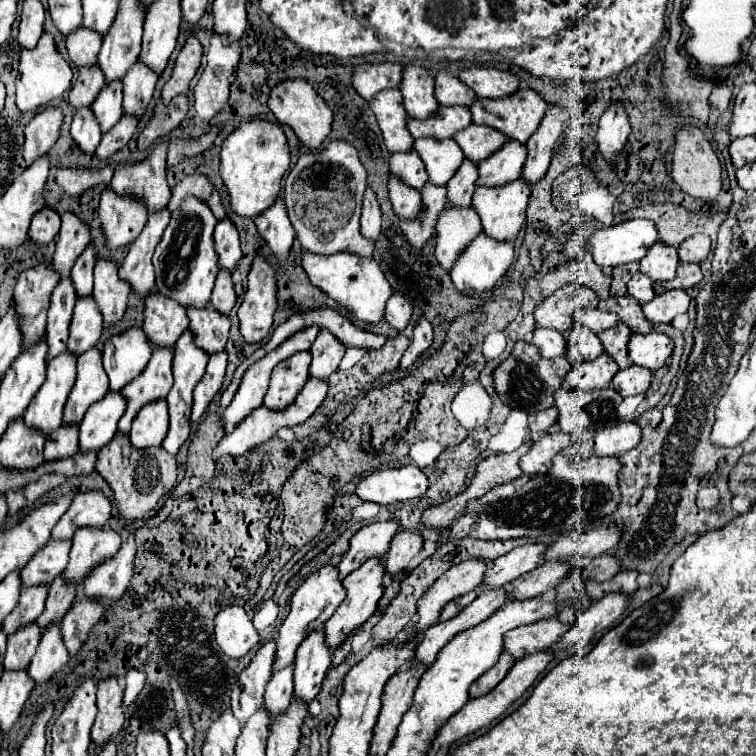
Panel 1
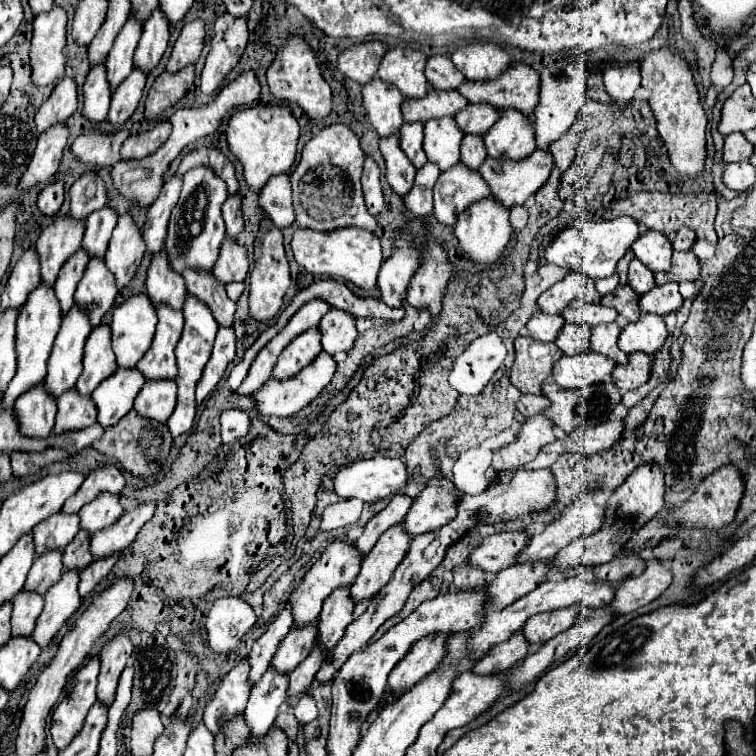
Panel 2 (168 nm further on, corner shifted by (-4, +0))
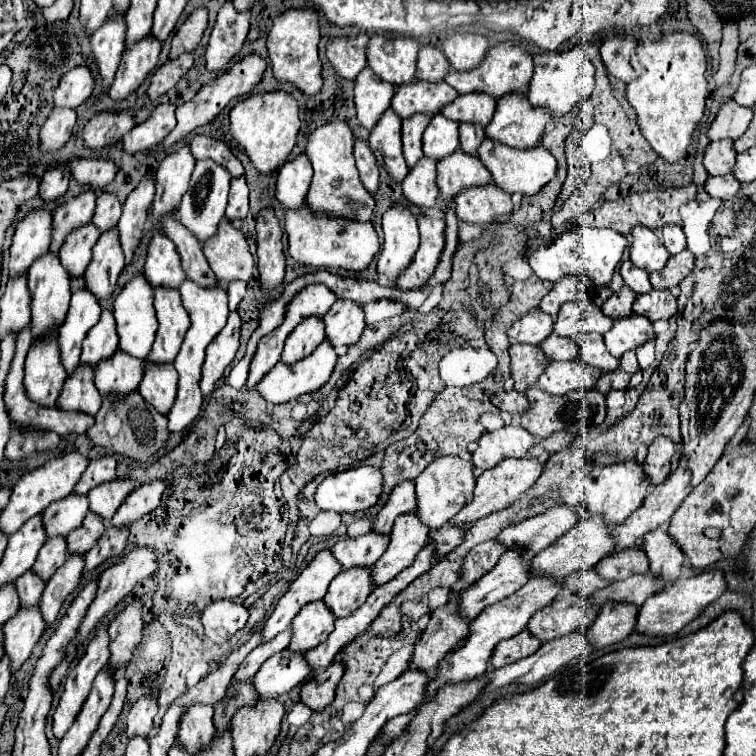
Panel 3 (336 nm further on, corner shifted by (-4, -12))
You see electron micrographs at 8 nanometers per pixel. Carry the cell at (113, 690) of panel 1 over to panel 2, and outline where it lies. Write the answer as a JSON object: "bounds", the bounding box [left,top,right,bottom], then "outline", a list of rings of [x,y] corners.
{"bounds":[98,634,134,708],"outline":[[[120,634],[112,642],[108,642],[100,654],[102,668],[100,668],[100,676],[98,676],[98,702],[106,704],[106,708],[110,708],[110,704],[114,702],[114,692],[118,688],[120,674],[126,666],[126,658],[132,654],[132,650],[134,648],[128,640],[128,634]]]}

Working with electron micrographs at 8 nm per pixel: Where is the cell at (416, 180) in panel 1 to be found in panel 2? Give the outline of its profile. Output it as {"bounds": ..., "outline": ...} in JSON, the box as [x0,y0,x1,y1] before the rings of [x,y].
{"bounds":[400,124,428,168],"outline":[[[404,124],[400,130],[400,148],[416,168],[422,168],[428,162],[422,150],[422,128],[424,124]]]}

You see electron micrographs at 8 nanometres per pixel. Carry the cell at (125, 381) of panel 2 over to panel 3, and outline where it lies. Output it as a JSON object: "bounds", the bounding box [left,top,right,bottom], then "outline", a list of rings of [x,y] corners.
{"bounds":[94,348,142,396],"outline":[[[118,348],[110,360],[102,360],[102,364],[98,364],[94,382],[102,396],[126,396],[138,388],[142,376],[142,360],[126,356],[126,352]]]}

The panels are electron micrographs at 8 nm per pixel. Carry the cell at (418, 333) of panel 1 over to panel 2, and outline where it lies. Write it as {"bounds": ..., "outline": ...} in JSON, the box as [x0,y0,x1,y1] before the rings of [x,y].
{"bounds":[406,240,452,318],"outline":[[[430,240],[426,264],[422,264],[414,274],[414,280],[406,292],[406,300],[418,310],[426,310],[430,318],[436,318],[442,312],[442,292],[448,284],[450,270],[452,268],[446,252],[436,244],[436,240]]]}

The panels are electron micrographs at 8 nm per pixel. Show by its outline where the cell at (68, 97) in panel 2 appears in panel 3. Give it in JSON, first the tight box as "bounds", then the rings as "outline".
{"bounds":[54,66,94,108],"outline":[[[76,66],[66,72],[54,92],[54,106],[78,108],[94,90],[94,76],[88,66]]]}

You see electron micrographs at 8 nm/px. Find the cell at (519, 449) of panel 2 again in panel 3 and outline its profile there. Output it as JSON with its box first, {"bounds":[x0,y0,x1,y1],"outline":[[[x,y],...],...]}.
{"bounds":[472,426,538,476],"outline":[[[502,426],[494,432],[484,432],[482,438],[476,440],[476,450],[472,452],[472,462],[476,466],[476,476],[484,470],[494,468],[504,458],[526,458],[528,450],[538,442],[522,426]]]}

